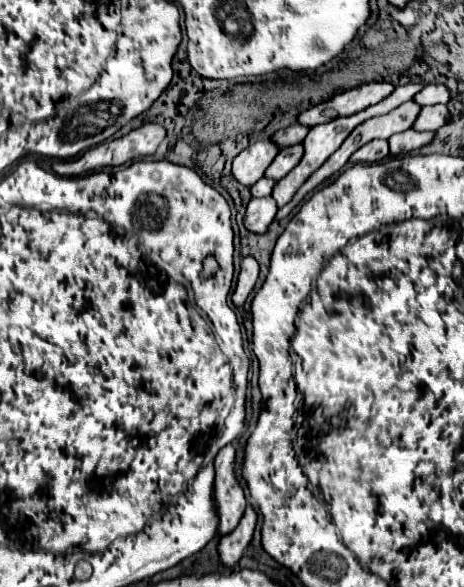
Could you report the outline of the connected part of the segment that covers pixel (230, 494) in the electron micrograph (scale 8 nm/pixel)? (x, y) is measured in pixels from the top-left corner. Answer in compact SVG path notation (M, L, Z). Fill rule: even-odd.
M238 444L224 446L216 456L216 480L214 480L214 496L220 512L220 532L228 534L242 518L242 512L246 508L244 490L238 482L234 462L236 462L236 448Z

